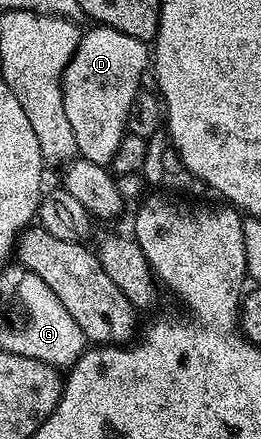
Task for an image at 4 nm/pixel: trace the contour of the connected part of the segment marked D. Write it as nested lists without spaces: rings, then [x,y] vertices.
[[[100,25],[90,28],[82,34],[80,45],[61,75],[61,92],[71,133],[75,133],[77,155],[105,167],[116,160],[119,145],[127,134],[131,101],[142,90],[141,74],[146,74],[150,66],[151,47],[135,37],[127,37],[127,33],[119,33],[119,29]]]

